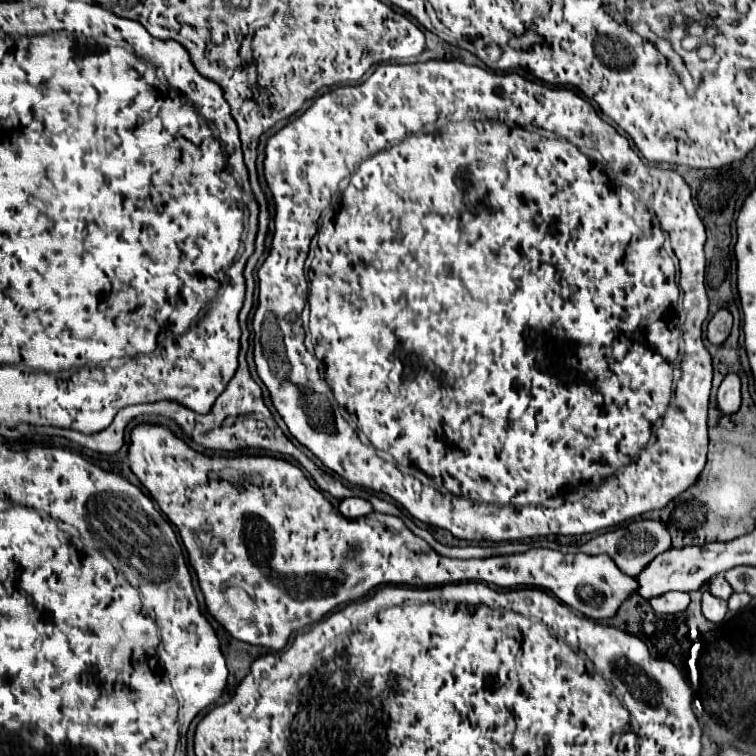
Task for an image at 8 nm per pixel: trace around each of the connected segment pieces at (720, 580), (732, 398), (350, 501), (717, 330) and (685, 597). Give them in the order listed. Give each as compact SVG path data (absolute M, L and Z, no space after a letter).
M717 574L717 576L713 576L713 578L711 578L709 592L711 592L713 596L717 596L717 598L723 598L723 600L727 600L727 598L731 596L731 592L733 592L733 590L729 588L727 580L723 578L723 574Z
M727 374L717 390L717 406L723 414L735 414L741 404L741 380L737 374Z
M353 496L353 498L343 498L343 500L339 502L337 510L339 510L343 516L347 516L347 518L361 518L361 516L367 516L373 508L371 508L371 504L369 504L367 500Z
M719 310L707 326L707 340L713 344L723 344L731 334L731 324L733 324L731 314L727 310Z
M665 592L657 598L651 598L649 604L655 612L675 614L675 612L683 612L689 606L689 594L687 592Z

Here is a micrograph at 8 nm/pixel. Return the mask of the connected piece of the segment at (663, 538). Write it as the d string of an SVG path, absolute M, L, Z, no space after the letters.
M639 520L639 526L631 526L631 528L617 528L613 532L605 532L599 534L595 538L591 538L589 542L581 544L581 546L561 546L555 542L539 542L537 546L547 546L547 548L555 548L561 550L563 554L567 552L585 552L585 554L607 554L617 568L621 568L621 572L625 572L627 576L637 576L637 572L641 572L641 568L645 568L645 564L649 564L649 560L653 560L653 556L665 552L671 548L671 536L665 530L663 524L655 522L655 520Z

